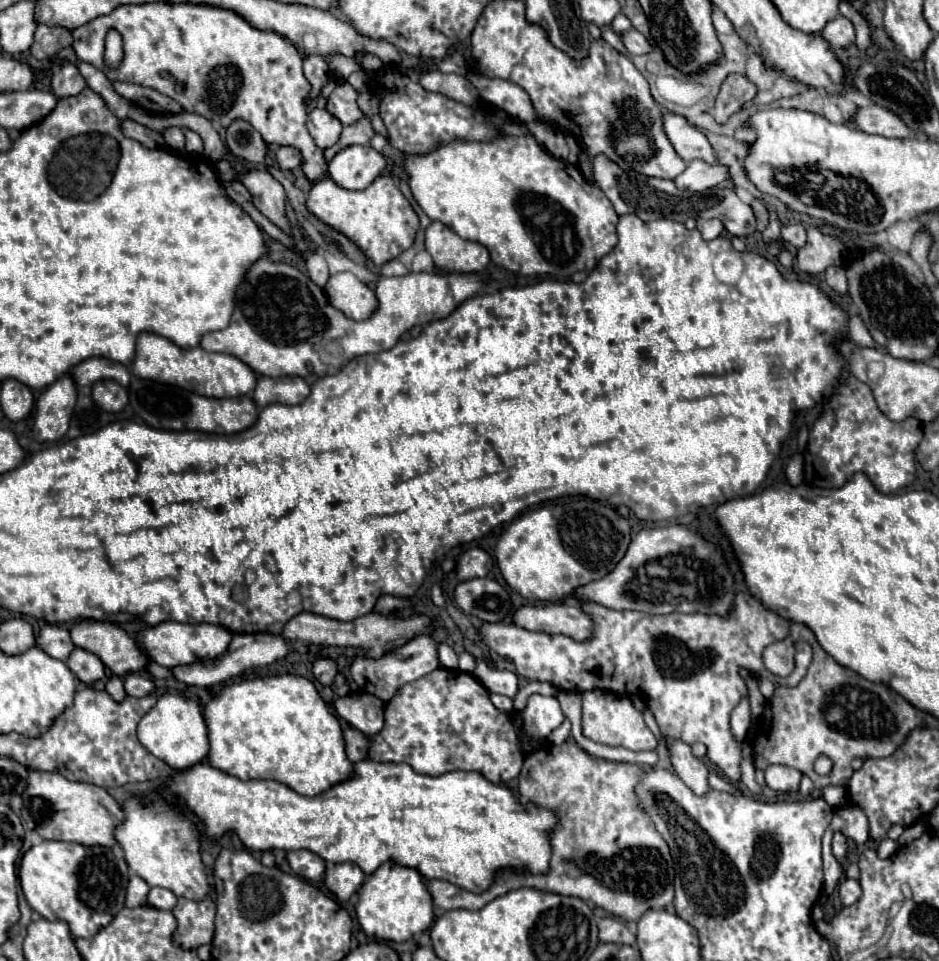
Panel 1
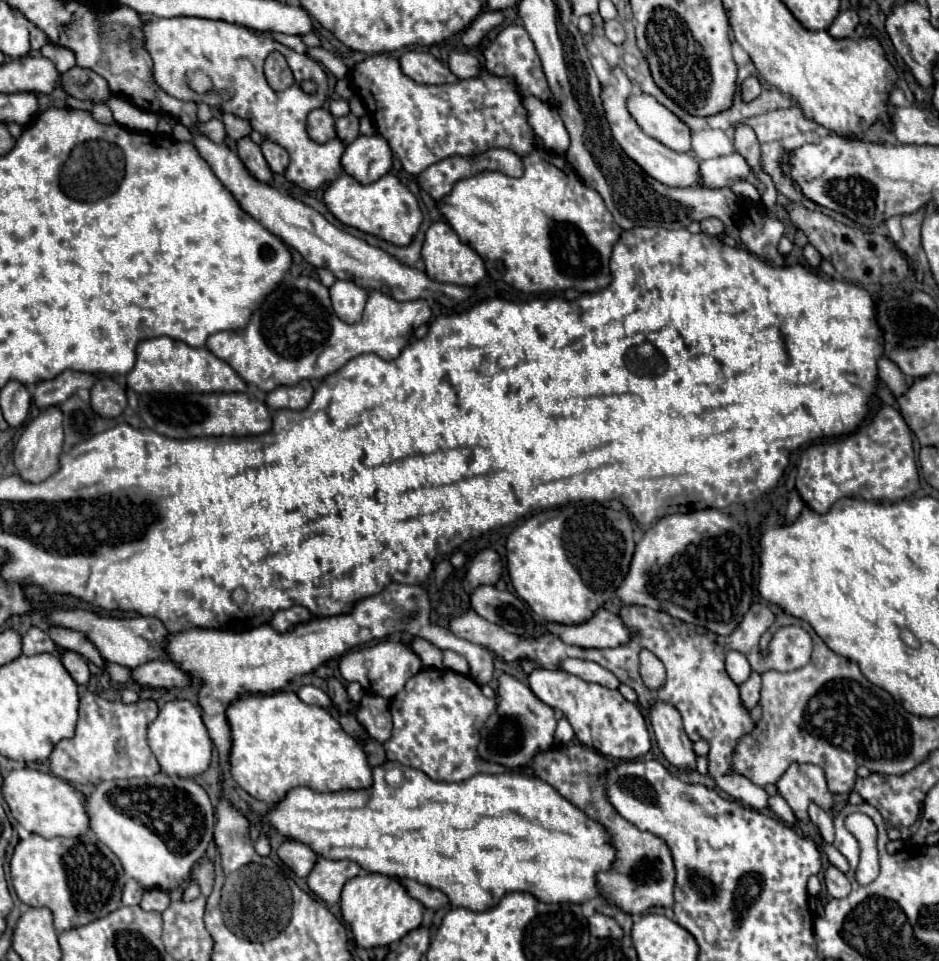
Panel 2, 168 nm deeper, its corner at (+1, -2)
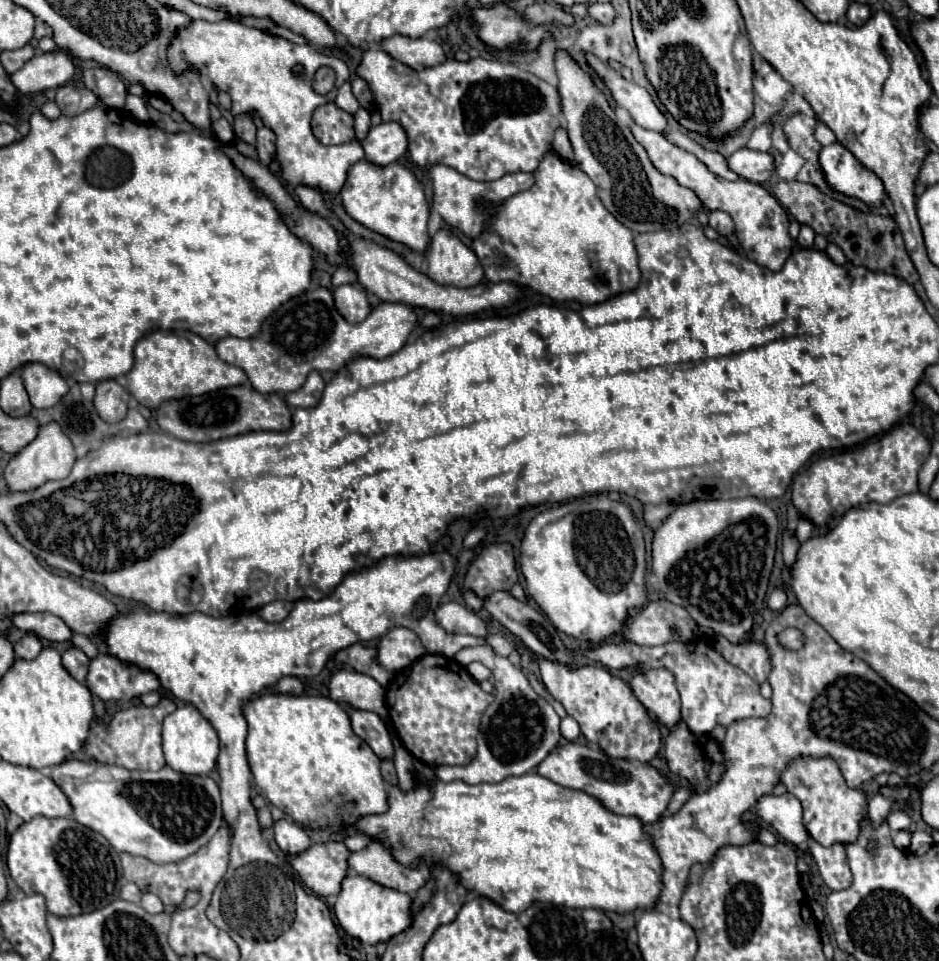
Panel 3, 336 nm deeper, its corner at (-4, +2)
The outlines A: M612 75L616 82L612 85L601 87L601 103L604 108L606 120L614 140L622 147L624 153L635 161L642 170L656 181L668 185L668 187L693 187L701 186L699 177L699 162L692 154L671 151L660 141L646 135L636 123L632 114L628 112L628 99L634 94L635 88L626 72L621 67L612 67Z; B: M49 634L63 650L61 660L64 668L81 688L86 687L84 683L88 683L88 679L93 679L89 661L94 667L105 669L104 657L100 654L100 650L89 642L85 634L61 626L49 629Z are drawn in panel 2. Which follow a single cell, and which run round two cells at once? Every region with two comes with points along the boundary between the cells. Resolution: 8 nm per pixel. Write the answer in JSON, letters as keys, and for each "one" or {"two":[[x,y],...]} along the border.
{"A":"one","B":{"two":[[63,650],[67,649],[78,652],[87,662]]}}

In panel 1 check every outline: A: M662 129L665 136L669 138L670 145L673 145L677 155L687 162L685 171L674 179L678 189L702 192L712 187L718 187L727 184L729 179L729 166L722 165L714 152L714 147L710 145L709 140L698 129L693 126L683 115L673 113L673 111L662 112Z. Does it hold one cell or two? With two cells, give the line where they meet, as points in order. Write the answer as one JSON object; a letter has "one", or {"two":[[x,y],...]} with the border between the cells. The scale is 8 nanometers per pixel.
{"A":{"two":[[717,161],[711,163],[702,158],[695,158],[687,162]]}}

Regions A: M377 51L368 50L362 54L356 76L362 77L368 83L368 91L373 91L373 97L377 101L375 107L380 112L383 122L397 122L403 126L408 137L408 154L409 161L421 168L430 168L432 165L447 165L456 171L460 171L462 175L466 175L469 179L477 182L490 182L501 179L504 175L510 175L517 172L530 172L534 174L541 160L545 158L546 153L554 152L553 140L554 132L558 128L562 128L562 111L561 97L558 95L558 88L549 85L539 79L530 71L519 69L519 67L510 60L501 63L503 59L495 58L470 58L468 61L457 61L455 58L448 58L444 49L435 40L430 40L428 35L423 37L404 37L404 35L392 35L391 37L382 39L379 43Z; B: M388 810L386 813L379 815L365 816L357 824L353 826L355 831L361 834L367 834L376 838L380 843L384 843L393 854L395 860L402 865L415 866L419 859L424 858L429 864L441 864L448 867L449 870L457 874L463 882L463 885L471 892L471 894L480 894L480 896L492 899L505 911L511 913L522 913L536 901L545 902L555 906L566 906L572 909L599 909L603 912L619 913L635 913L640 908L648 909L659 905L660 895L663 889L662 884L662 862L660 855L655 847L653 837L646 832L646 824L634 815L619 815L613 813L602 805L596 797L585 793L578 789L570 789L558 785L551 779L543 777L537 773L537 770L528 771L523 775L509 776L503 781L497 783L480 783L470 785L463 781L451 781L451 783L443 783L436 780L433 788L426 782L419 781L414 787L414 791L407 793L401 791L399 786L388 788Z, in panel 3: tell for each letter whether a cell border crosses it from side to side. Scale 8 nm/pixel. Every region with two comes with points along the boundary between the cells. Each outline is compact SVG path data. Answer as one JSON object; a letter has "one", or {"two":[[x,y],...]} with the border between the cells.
{"A":{"two":[[379,48],[399,62],[403,62],[417,70],[442,62],[447,57]]},"B":"one"}

